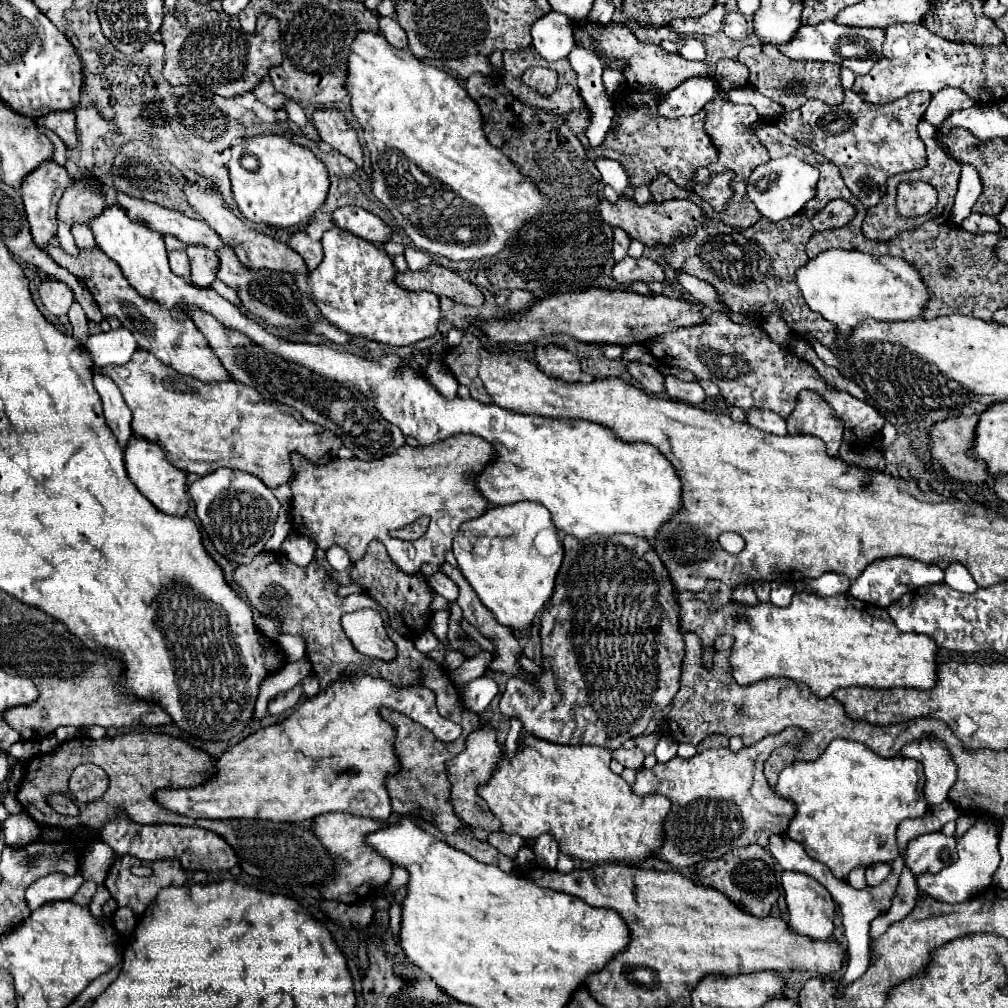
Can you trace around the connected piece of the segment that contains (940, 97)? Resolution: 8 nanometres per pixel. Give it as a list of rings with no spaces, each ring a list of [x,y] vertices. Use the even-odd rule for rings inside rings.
[[[944,88],[940,92],[936,92],[932,96],[932,102],[924,114],[924,120],[928,120],[930,124],[938,124],[940,120],[944,120],[944,116],[948,116],[948,112],[960,110],[960,108],[968,108],[972,106],[972,100],[966,100],[966,96],[956,90],[956,88]]]

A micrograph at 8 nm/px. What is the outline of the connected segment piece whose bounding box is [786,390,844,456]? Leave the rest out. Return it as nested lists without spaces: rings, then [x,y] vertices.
[[[802,390],[798,394],[796,408],[786,418],[786,424],[788,424],[788,434],[812,434],[816,438],[822,438],[824,444],[828,446],[828,456],[838,456],[838,448],[840,448],[840,442],[842,442],[844,426],[842,426],[842,422],[836,420],[836,414],[832,412],[832,408],[816,392]]]

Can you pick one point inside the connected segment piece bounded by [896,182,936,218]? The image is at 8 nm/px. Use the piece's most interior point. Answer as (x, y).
(910, 192)

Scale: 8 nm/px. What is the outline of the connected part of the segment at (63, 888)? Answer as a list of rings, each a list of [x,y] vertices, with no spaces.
[[[48,874],[40,880],[36,880],[26,890],[26,900],[32,910],[40,908],[46,902],[54,900],[68,900],[76,894],[76,890],[82,886],[84,878],[80,874],[76,876],[64,876],[64,874]]]

